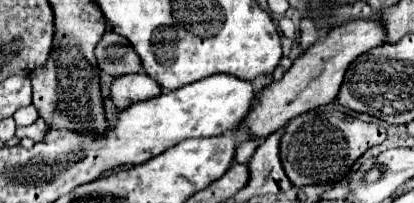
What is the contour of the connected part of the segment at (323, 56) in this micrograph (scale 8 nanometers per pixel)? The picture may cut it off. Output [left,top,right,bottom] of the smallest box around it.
[239,20,385,138]

